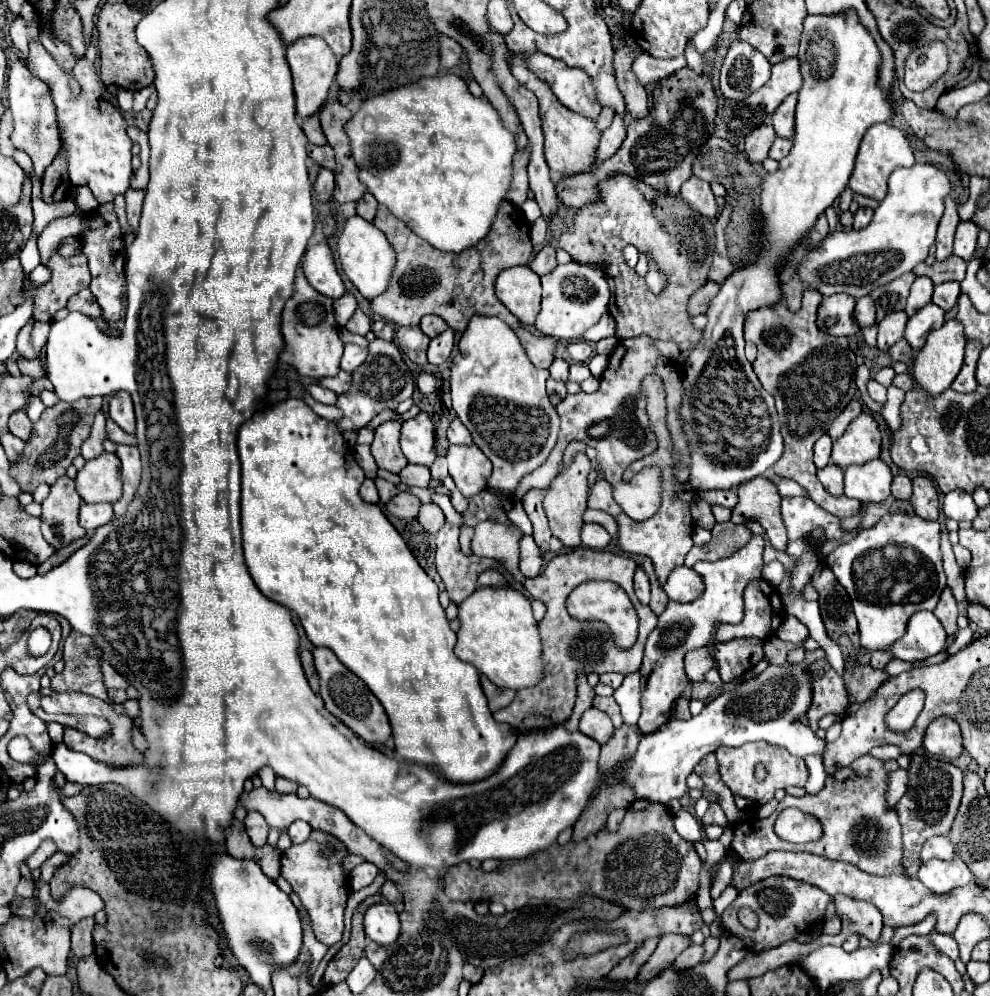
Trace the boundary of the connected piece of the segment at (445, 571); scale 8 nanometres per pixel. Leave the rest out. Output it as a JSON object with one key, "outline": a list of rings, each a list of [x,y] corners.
{"outline":[[[444,523],[436,533],[436,569],[454,603],[462,603],[476,591],[478,575],[486,569],[502,569],[502,563],[488,557],[464,555],[458,543],[462,525]]]}

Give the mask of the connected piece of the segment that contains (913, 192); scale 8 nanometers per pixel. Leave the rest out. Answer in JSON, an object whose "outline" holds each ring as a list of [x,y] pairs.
{"outline":[[[916,163],[908,169],[900,167],[890,175],[888,181],[888,195],[880,201],[878,209],[874,211],[872,223],[860,231],[850,229],[846,231],[834,231],[830,233],[818,249],[814,249],[802,263],[800,267],[800,277],[806,285],[810,285],[812,289],[818,289],[824,297],[834,295],[834,293],[848,293],[852,297],[864,297],[868,295],[874,287],[880,287],[884,283],[890,283],[894,279],[898,279],[900,275],[912,271],[918,263],[926,261],[930,247],[936,243],[936,229],[938,229],[938,221],[944,213],[944,197],[948,197],[952,193],[952,183],[948,179],[948,175],[928,163]]]}

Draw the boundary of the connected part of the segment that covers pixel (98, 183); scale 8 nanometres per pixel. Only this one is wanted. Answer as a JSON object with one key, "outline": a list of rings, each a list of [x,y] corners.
{"outline":[[[30,41],[30,55],[28,55],[28,67],[32,75],[48,83],[52,91],[52,101],[56,105],[58,113],[58,131],[62,139],[62,147],[68,153],[68,173],[70,181],[74,185],[86,185],[98,199],[98,203],[110,203],[116,195],[124,195],[130,187],[130,175],[132,175],[132,141],[126,135],[126,121],[122,113],[102,99],[100,91],[100,79],[96,73],[96,67],[84,57],[76,63],[72,75],[78,79],[82,93],[78,97],[72,95],[68,87],[68,77],[60,69],[60,65],[48,55],[48,51],[42,47],[40,41]]]}

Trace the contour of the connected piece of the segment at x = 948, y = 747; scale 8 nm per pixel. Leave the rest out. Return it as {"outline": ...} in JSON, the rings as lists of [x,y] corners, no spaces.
{"outline":[[[950,717],[934,719],[926,729],[924,747],[932,755],[956,759],[962,753],[962,735],[958,723]]]}

